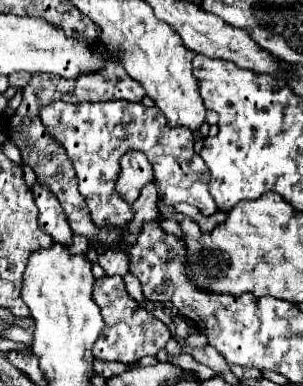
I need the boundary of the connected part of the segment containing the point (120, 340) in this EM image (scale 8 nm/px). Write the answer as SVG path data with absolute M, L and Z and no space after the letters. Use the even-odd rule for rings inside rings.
M105 276L101 280L95 280L93 288L93 300L101 308L105 328L93 344L93 356L101 360L117 360L127 366L135 364L143 356L157 356L159 350L165 348L165 344L171 338L171 332L167 324L163 324L159 318L149 314L145 308L141 308L125 290L125 282L121 276Z

